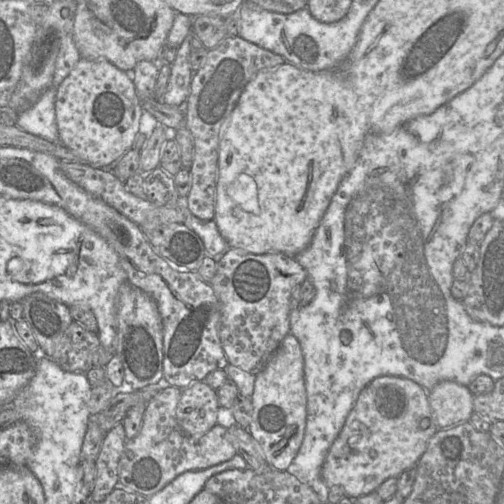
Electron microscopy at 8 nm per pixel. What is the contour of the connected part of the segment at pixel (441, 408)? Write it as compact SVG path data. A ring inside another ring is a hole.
M441 381L428 392L429 405L438 429L447 429L469 421L474 395L467 386Z

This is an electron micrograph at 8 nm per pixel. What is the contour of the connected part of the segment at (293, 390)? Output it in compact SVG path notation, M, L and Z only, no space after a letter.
M291 333L287 334L264 368L255 376L254 392L251 396L253 414L247 430L260 444L267 463L279 471L286 471L302 444L307 416L304 358L297 338Z

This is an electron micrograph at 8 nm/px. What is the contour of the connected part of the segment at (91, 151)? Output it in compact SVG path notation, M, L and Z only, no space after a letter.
M81 58L59 85L55 99L59 142L72 150L80 162L100 169L109 169L133 147L140 130L143 108L130 73L117 68L105 59Z

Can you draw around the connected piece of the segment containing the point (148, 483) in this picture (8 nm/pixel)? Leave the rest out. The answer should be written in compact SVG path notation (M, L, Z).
M164 383L147 403L140 432L133 439L126 440L121 454L118 486L148 498L186 471L206 469L228 461L237 454L224 425L216 424L199 436L188 435L181 429L176 417L181 391Z

